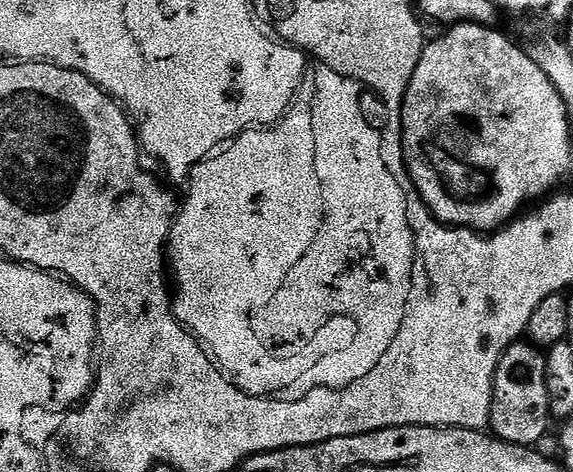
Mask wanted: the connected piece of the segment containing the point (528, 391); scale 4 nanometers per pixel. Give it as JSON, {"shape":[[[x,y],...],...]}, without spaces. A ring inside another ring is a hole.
{"shape":[[[529,341],[513,343],[500,357],[494,374],[489,430],[506,443],[533,448],[545,437],[550,423],[552,416],[548,401],[545,354]]]}

